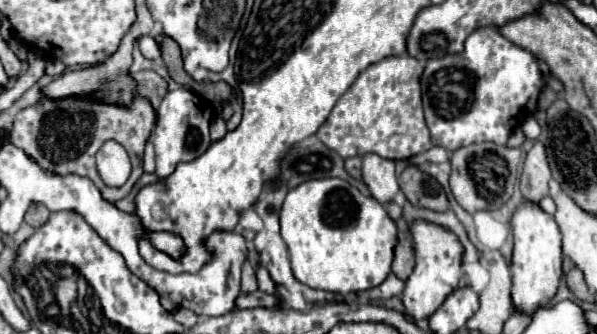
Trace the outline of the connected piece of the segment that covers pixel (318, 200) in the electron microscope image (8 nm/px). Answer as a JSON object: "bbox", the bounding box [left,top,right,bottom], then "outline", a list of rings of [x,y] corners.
{"bbox":[280,178,396,294],"outline":[[[318,178],[292,188],[286,194],[286,200],[280,210],[280,226],[282,240],[286,242],[290,252],[292,272],[302,284],[310,288],[352,294],[382,284],[384,278],[390,274],[396,246],[396,224],[394,220],[390,220],[382,204],[378,204],[374,198],[360,194],[360,190],[350,186],[346,180]]]}

